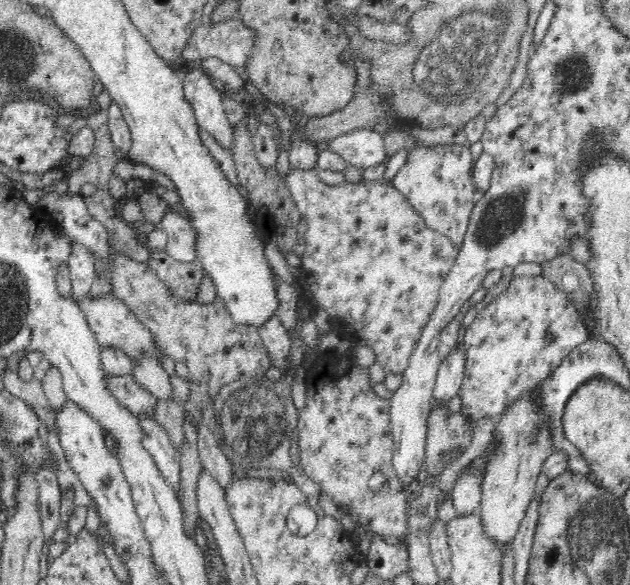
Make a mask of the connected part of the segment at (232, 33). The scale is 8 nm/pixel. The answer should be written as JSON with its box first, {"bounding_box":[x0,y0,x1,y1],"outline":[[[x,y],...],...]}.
{"bounding_box":[181,18,257,73],"outline":[[[238,18],[214,25],[199,25],[188,38],[181,60],[188,66],[198,64],[201,59],[218,58],[242,73],[256,37],[257,33]]]}

